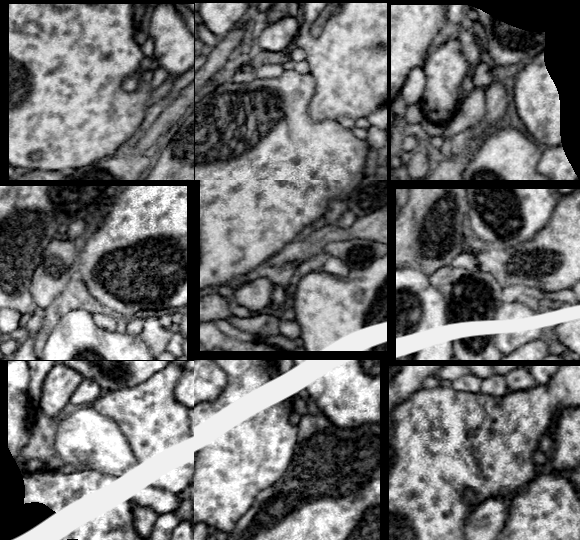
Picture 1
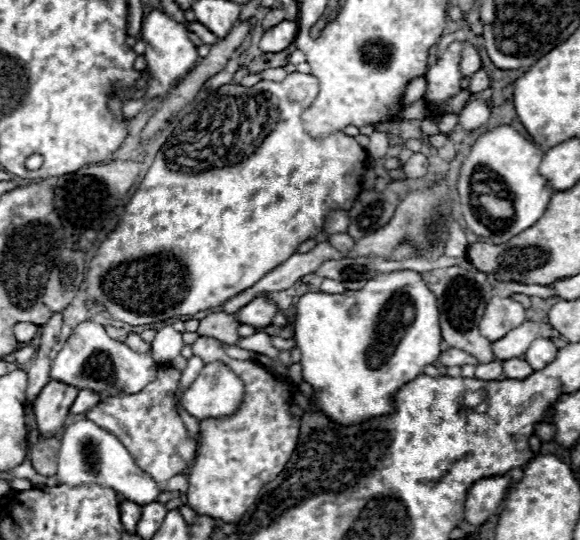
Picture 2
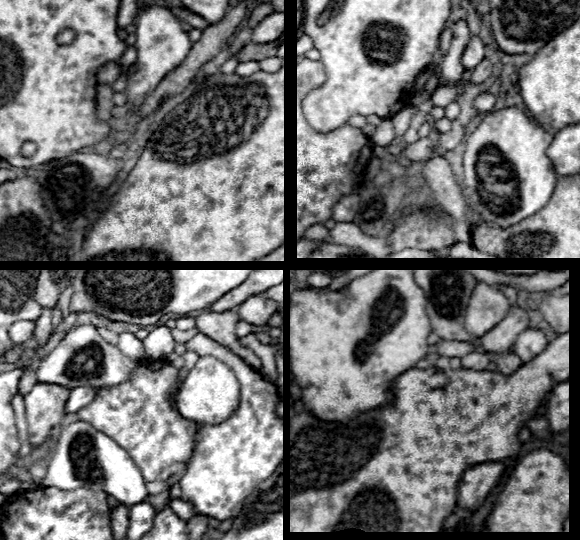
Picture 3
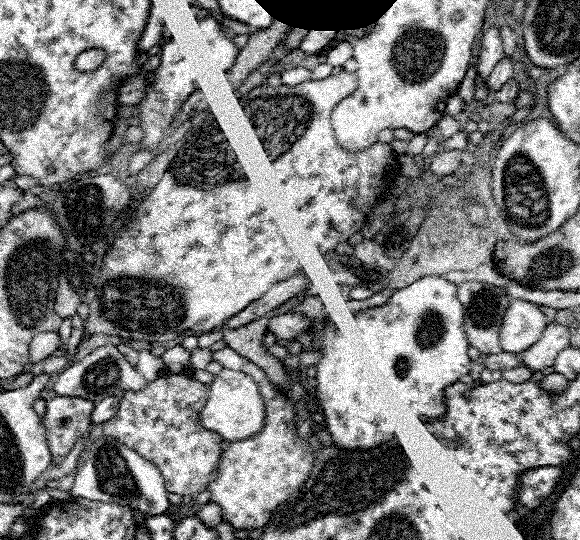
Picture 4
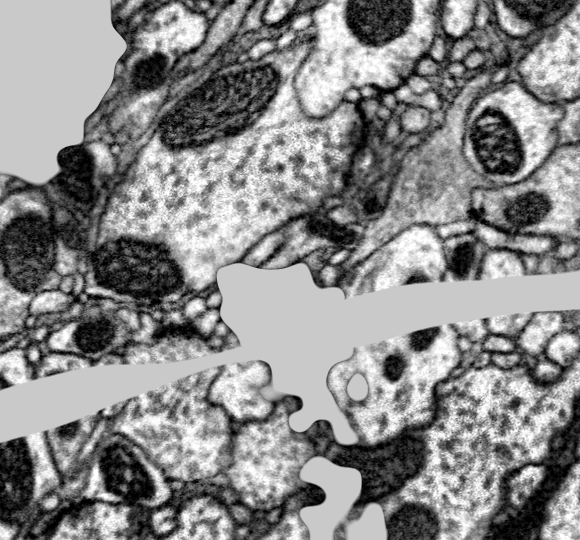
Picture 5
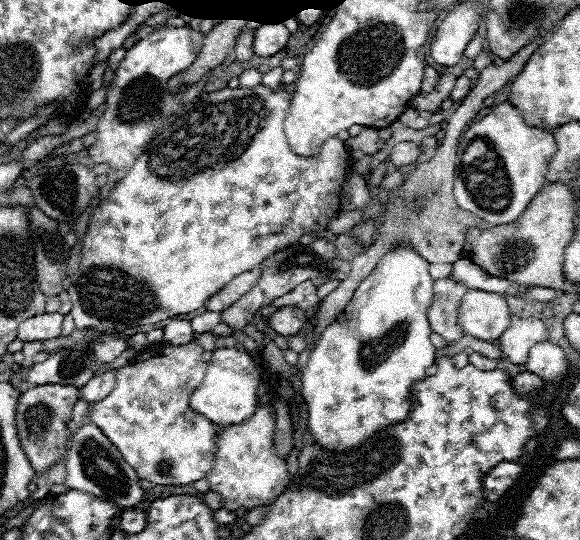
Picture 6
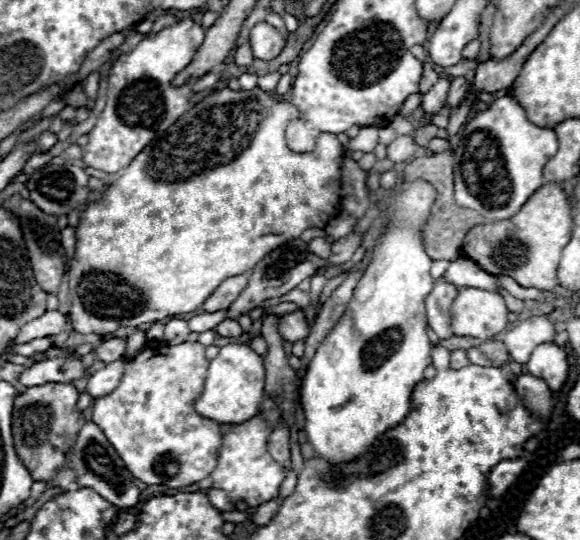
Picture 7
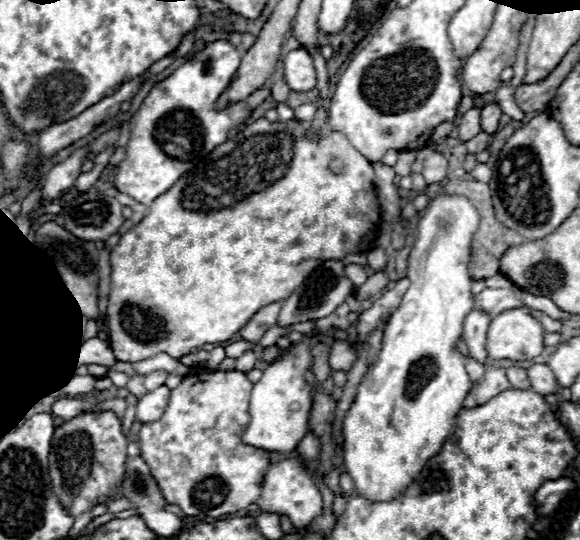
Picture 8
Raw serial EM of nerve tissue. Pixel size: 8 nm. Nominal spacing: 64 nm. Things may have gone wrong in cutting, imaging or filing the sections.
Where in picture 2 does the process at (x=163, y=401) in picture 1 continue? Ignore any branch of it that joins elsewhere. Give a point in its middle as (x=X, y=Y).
(x=147, y=423)

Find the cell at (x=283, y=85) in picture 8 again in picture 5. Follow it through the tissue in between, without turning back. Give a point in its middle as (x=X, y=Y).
(x=253, y=21)

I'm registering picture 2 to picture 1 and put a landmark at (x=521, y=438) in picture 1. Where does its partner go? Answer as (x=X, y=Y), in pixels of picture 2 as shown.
(x=516, y=423)

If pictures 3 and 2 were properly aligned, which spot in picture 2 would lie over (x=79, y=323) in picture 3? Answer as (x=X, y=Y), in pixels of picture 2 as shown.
(x=87, y=323)

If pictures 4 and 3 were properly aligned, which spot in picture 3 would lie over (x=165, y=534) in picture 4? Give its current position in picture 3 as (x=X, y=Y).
(x=140, y=523)

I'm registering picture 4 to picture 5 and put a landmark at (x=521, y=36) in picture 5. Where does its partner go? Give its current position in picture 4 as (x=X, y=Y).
(x=549, y=63)

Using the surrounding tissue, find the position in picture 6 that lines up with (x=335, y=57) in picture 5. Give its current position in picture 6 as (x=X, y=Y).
(x=329, y=98)

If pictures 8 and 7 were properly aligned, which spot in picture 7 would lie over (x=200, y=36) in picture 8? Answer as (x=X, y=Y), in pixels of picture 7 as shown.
(x=164, y=8)

